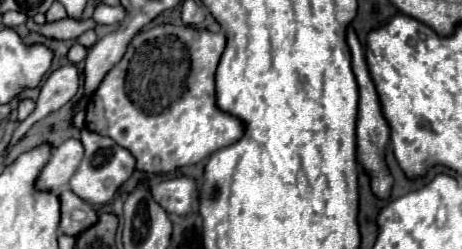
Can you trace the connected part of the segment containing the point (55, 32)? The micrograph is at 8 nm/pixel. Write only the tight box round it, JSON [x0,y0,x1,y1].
[26,17,97,40]

